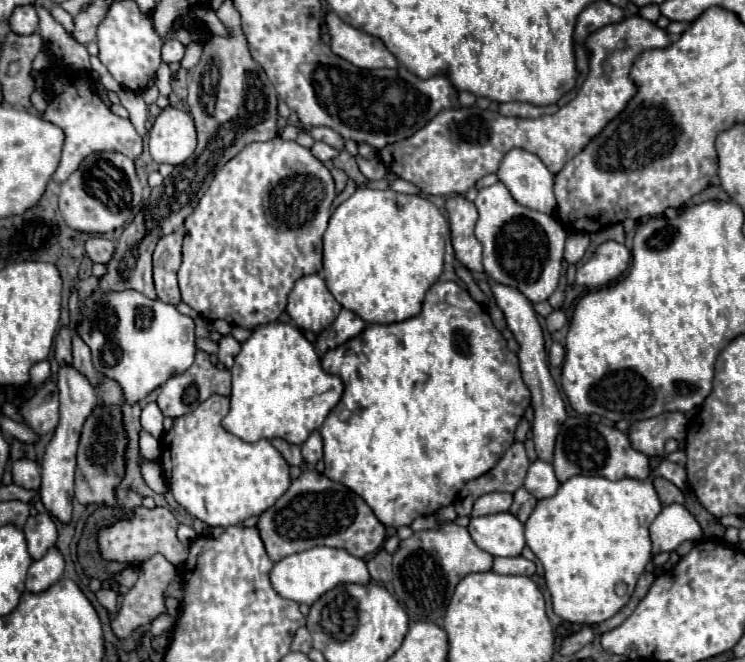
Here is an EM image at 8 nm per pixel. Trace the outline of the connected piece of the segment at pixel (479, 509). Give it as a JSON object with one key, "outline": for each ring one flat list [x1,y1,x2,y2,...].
{"outline":[[487,493,487,495,483,495,483,497,479,497,475,501,471,517,483,517,483,515,509,511,511,503,513,503,513,495,511,493]]}

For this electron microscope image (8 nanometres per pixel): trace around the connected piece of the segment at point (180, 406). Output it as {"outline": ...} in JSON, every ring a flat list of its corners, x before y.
{"outline":[[197,351,195,355,195,363,181,375,177,377,171,377,163,387,161,387,161,393,157,397,157,405,159,409,163,411,165,417,181,417,185,413,191,413,199,407,199,403,203,403,207,397,211,397,213,393,219,393,219,395,229,395,231,393,231,373,225,371,225,369,219,369,215,367,211,361,209,361,209,353,205,351]]}

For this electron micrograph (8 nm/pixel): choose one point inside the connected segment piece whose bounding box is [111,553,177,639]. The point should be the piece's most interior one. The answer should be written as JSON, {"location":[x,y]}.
{"location":[140,604]}

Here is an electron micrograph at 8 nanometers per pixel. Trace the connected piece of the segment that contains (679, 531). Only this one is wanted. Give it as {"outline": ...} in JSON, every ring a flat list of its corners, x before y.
{"outline":[[673,503,665,505,661,513,655,517,655,521,649,527,651,541,653,541,653,553,663,551,675,551,683,541,701,541,703,529,695,521,695,517,685,509,685,505]]}

